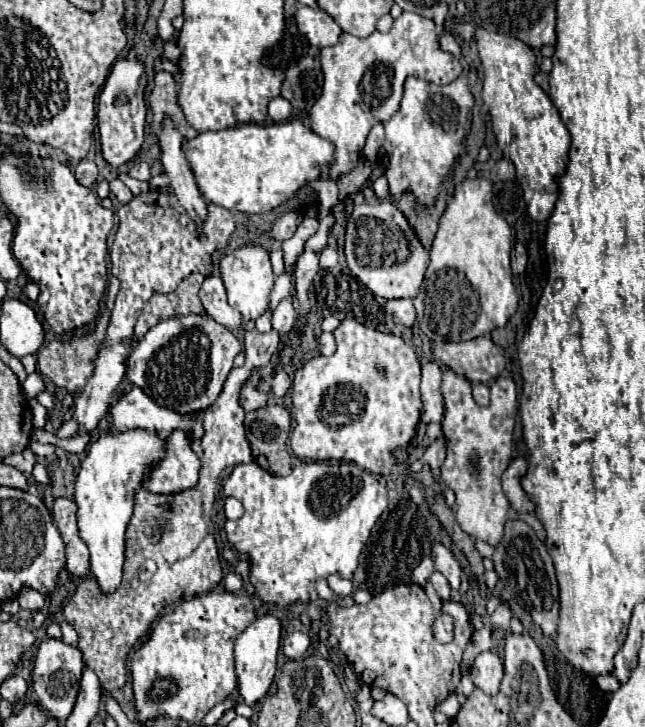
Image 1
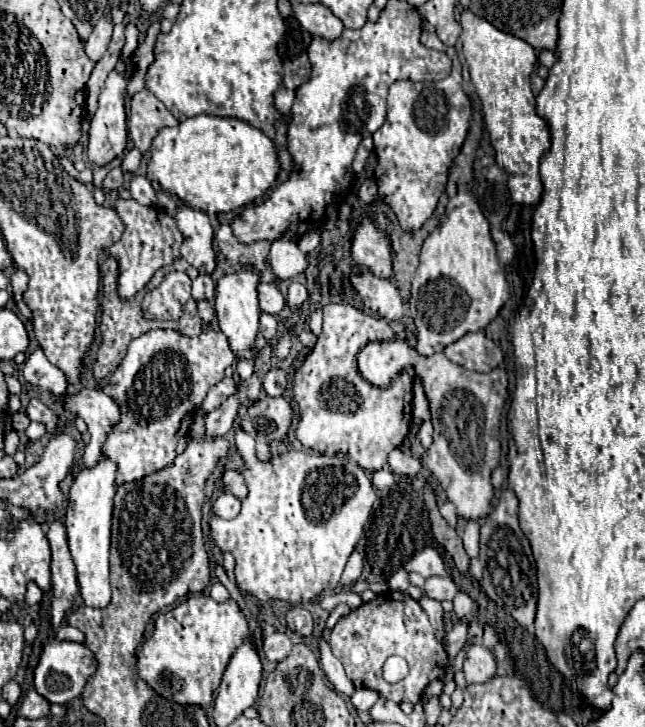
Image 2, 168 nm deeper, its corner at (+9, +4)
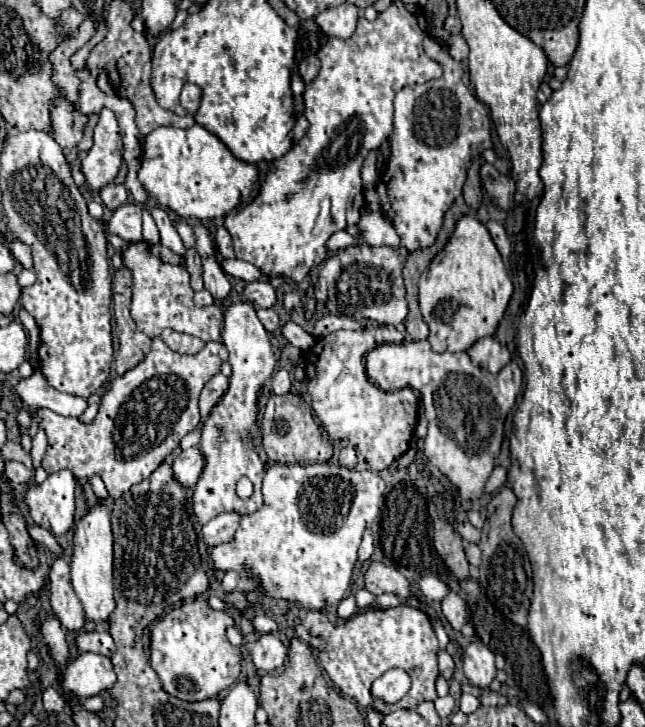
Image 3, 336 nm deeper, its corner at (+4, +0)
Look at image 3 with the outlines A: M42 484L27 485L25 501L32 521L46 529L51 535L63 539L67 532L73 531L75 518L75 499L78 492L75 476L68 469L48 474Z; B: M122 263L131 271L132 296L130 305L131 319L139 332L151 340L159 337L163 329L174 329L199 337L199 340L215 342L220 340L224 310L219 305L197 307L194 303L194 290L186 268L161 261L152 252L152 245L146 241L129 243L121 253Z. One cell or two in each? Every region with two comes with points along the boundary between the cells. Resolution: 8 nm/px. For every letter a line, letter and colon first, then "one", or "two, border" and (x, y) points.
A: one
B: one

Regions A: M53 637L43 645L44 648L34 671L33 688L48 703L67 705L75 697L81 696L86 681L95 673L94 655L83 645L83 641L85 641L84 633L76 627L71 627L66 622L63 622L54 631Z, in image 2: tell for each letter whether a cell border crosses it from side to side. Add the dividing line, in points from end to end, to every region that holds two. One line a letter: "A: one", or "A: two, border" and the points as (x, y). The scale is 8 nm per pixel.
A: two, border (53, 638), (68, 640), (82, 643)

